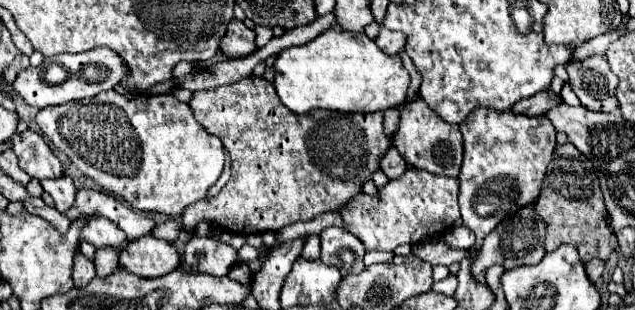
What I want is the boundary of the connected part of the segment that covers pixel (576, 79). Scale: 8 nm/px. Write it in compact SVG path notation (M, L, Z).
M593 54L581 62L567 62L565 70L581 106L593 112L613 112L619 108L615 98L619 78L611 72L607 56Z

